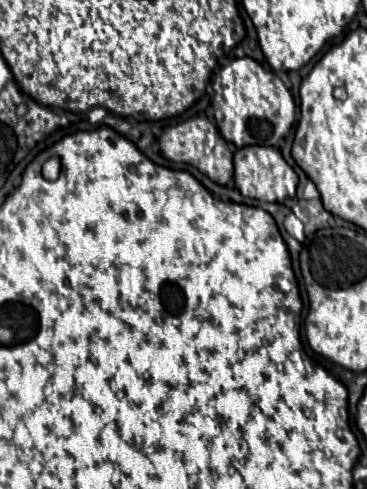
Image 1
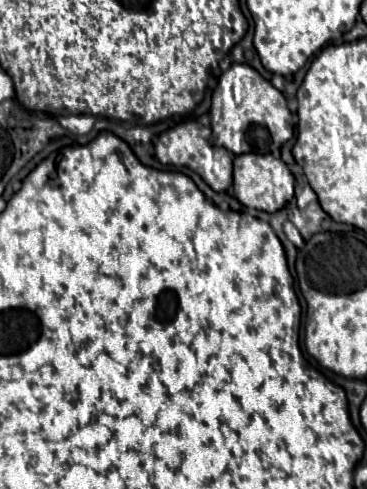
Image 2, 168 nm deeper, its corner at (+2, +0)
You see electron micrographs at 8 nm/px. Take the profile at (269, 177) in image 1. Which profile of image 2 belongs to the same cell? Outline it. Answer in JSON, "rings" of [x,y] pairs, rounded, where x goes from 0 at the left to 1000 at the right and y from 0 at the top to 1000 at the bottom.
{"rings":[[[662,313],[635,325],[635,382],[640,403],[668,419],[711,431],[760,431],[771,419],[782,419],[798,407],[798,378],[804,366],[787,350],[787,342],[749,325],[738,313],[706,317],[706,313]]]}

